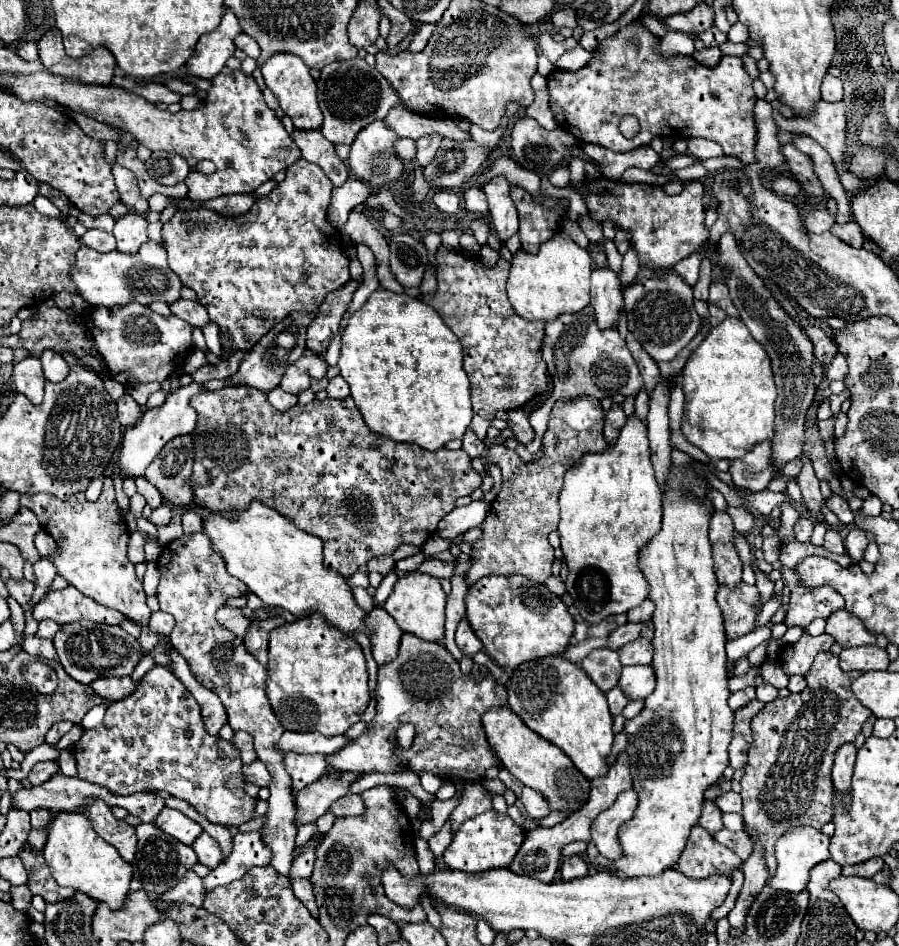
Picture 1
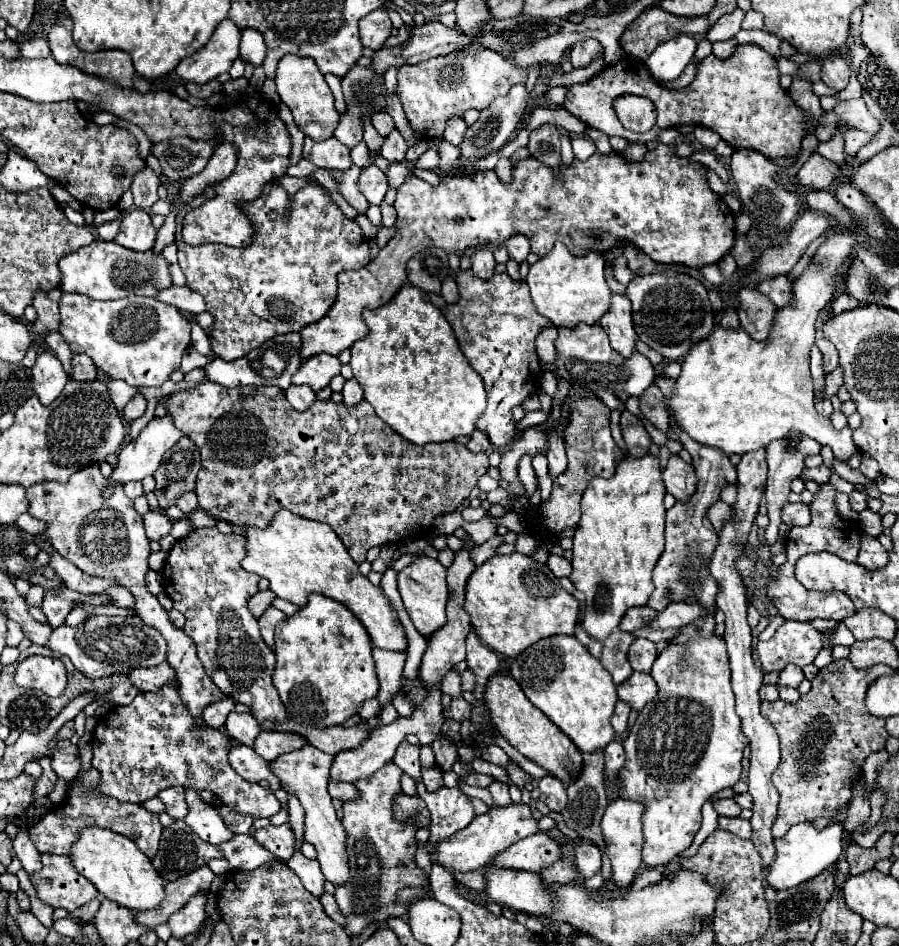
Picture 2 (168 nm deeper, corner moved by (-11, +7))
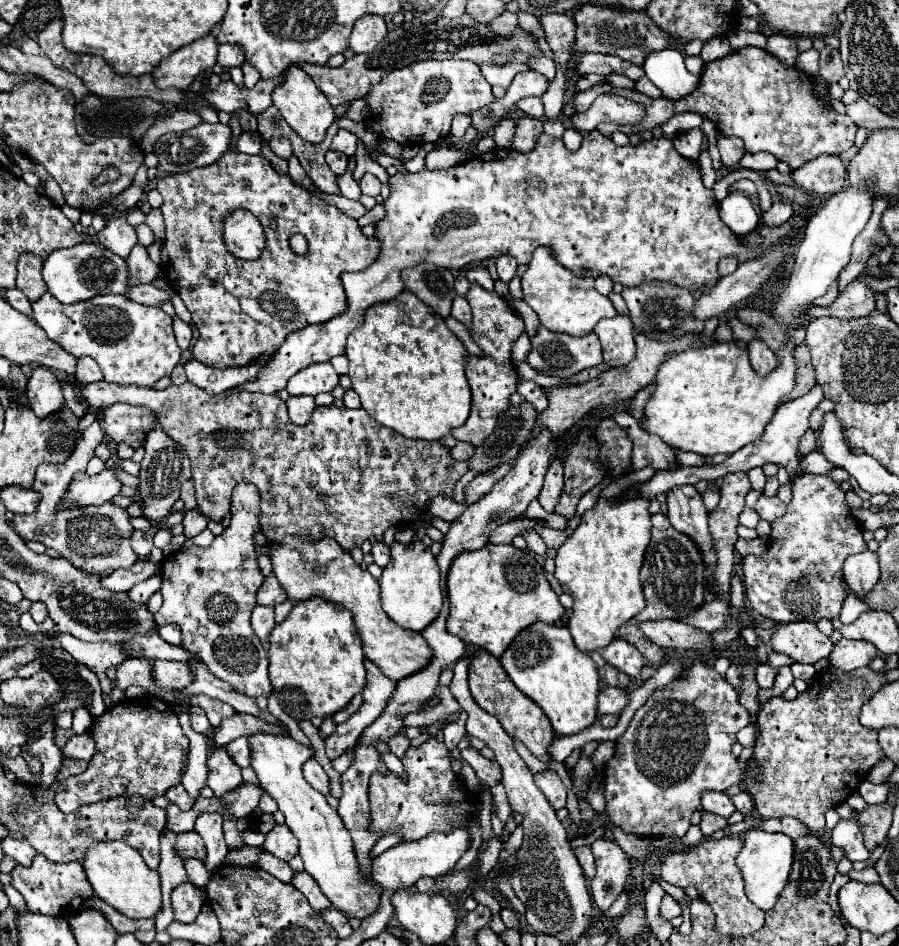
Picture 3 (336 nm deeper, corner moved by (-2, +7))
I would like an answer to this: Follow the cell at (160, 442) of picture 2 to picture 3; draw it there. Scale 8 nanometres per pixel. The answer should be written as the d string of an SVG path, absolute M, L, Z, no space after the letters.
M104 470L96 476L76 472L68 486L68 492L64 494L56 510L100 506L104 502L110 502L116 494L120 494L120 482L116 480L114 470Z

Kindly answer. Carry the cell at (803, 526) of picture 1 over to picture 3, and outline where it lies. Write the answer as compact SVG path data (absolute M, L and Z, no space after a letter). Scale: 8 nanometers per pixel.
M762 494L762 496L758 498L754 510L760 514L762 520L766 520L766 522L774 522L776 518L780 518L780 516L786 514L786 504L784 504L782 500L778 500L776 496L774 496L774 498L768 498L768 496Z

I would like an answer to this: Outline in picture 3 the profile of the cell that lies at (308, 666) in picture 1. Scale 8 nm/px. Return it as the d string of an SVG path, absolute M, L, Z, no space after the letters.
M322 598L298 602L270 634L270 682L282 708L296 720L332 716L366 686L364 650L352 614Z

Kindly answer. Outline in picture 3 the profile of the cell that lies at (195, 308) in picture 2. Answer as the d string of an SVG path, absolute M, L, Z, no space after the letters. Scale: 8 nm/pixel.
M154 284L132 286L126 296L128 296L132 302L144 304L144 306L160 306L160 302L170 300L170 294L164 292L164 290L158 290Z

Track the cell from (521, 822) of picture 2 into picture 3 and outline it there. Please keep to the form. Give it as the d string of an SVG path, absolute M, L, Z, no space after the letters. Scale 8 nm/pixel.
M454 830L448 834L434 832L416 842L400 842L372 860L372 880L376 880L376 884L384 890L410 888L422 876L436 878L436 876L442 876L448 870L452 870L454 864L460 860L460 856L466 850L468 850L468 832L466 830Z

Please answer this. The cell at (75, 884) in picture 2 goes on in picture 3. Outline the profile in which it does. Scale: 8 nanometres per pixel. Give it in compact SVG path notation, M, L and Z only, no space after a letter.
M40 854L34 856L32 866L16 866L12 870L12 886L24 896L30 912L48 914L48 916L68 916L82 908L82 904L94 896L88 878L84 876L84 868L80 862L56 864Z

